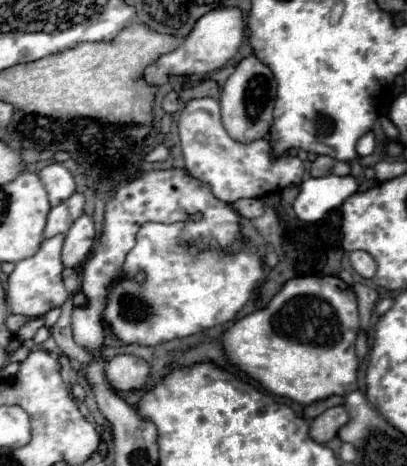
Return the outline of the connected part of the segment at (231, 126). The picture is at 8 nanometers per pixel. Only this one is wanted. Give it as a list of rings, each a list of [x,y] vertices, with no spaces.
[[[254,55],[242,59],[236,71],[228,77],[220,97],[222,123],[228,129],[228,135],[234,141],[244,141],[244,143],[252,143],[256,139],[266,137],[272,127],[274,101],[276,101],[276,79],[272,71]]]

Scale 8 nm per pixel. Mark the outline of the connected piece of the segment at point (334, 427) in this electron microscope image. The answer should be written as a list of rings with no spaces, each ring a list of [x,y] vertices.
[[[344,405],[340,407],[332,407],[332,409],[326,409],[322,415],[318,415],[310,427],[310,437],[316,441],[316,443],[328,443],[332,441],[338,431],[348,423],[348,411]]]

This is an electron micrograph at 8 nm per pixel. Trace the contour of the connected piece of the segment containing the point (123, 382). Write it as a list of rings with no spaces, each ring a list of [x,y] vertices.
[[[116,355],[106,363],[106,379],[116,391],[140,389],[148,379],[150,367],[134,355]]]

